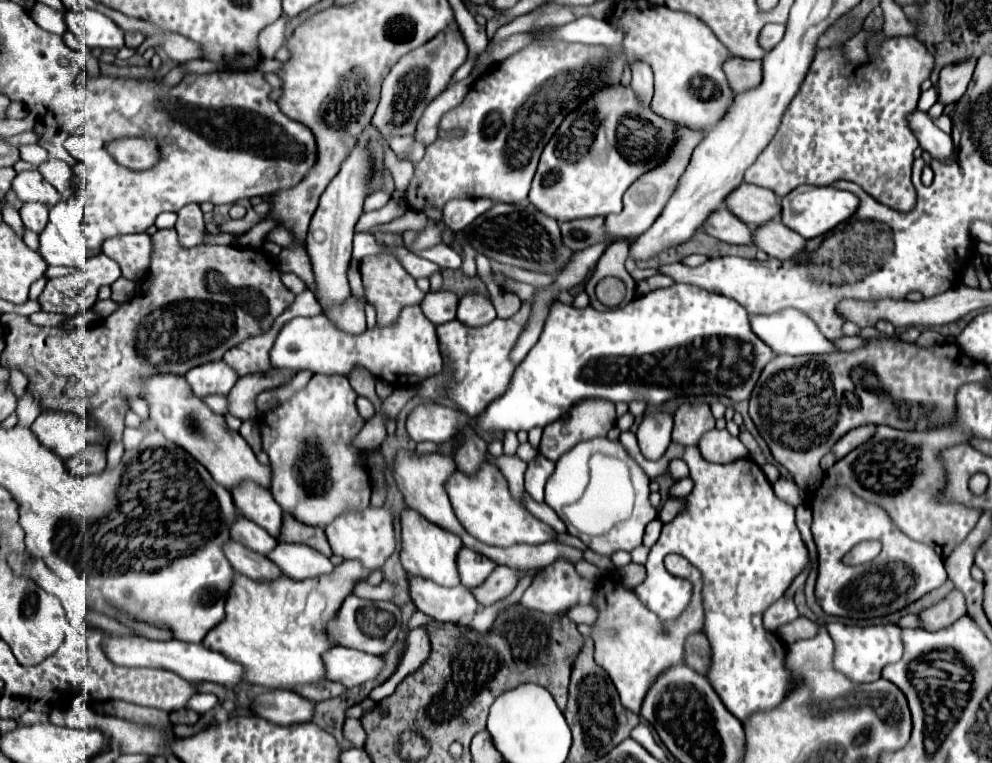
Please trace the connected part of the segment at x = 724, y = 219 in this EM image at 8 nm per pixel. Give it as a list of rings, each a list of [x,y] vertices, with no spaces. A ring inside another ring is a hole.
[[[718,208],[716,212],[712,212],[712,216],[704,220],[700,230],[728,244],[752,244],[752,228],[742,220],[738,220],[726,208]]]

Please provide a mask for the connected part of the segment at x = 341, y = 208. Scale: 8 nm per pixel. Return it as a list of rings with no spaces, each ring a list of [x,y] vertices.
[[[362,134],[358,138],[358,144],[354,146],[354,152],[346,158],[340,172],[334,176],[334,180],[328,184],[320,198],[320,206],[312,216],[306,248],[312,258],[312,268],[316,274],[316,286],[320,294],[320,304],[332,306],[342,304],[350,296],[350,286],[346,278],[346,270],[350,264],[350,252],[352,252],[352,236],[354,236],[354,224],[358,222],[362,214],[362,204],[366,200],[366,186],[368,186],[368,174],[372,170],[372,160],[368,158],[368,136]]]

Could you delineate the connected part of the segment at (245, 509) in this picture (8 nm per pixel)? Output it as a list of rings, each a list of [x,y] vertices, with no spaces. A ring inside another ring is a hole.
[[[244,480],[236,488],[232,488],[230,494],[244,518],[262,526],[270,536],[278,536],[282,526],[282,508],[276,504],[270,488]]]

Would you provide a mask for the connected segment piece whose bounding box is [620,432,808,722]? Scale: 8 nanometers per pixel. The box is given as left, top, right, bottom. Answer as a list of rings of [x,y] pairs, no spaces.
[[[622,432],[620,442],[624,444],[626,452],[644,468],[650,479],[663,475],[672,459],[682,458],[690,468],[690,478],[694,480],[694,490],[688,496],[684,508],[678,516],[662,526],[662,534],[658,542],[652,546],[652,558],[648,554],[646,570],[648,572],[662,572],[664,556],[666,554],[680,554],[684,556],[694,568],[700,570],[704,580],[702,602],[704,602],[704,628],[712,648],[712,662],[708,668],[708,680],[724,706],[738,718],[746,720],[750,714],[758,710],[776,708],[790,690],[790,672],[784,668],[786,644],[780,642],[774,634],[766,632],[762,626],[764,610],[784,596],[790,582],[806,568],[808,564],[808,550],[802,542],[802,536],[794,522],[794,508],[780,498],[776,498],[772,484],[766,480],[760,466],[752,460],[740,458],[730,464],[712,464],[706,462],[696,446],[680,446],[672,442],[666,454],[652,462],[646,460],[638,448],[636,436],[632,432]]]

